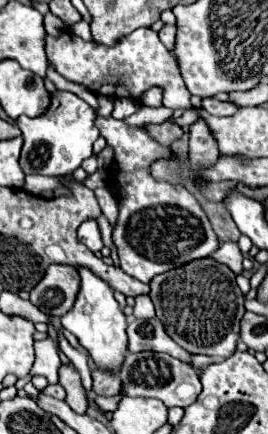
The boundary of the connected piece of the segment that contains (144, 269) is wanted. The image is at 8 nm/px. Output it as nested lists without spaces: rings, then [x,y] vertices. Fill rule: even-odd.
[[[97,116],[95,124],[113,150],[113,160],[107,168],[107,186],[117,196],[119,206],[113,244],[121,258],[121,270],[147,284],[157,274],[199,258],[209,258],[219,248],[219,240],[197,198],[187,188],[177,188],[177,184],[165,184],[165,180],[151,176],[153,160],[169,156],[171,148],[151,138],[143,126],[129,126],[123,120],[103,116]]]

